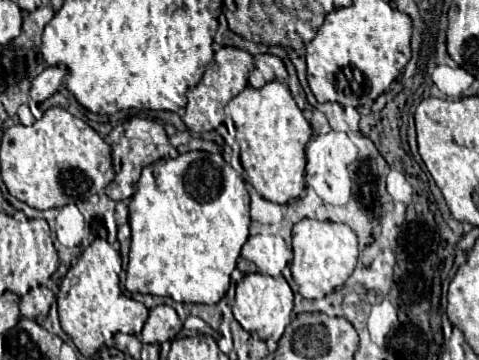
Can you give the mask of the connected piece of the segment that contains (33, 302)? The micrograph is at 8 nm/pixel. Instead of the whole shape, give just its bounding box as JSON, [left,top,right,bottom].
[20,287,56,324]

